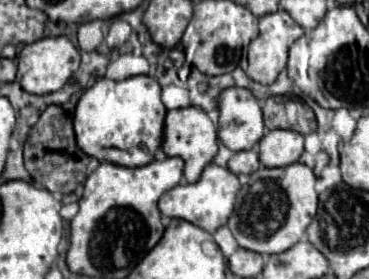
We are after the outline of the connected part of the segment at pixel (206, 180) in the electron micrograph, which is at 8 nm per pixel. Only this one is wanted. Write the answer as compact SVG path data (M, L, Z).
M210 163L204 169L200 181L190 183L190 185L178 185L178 187L166 191L160 197L158 207L160 207L162 215L166 215L166 217L176 217L176 219L190 221L190 223L202 227L204 231L212 233L218 227L226 225L228 217L232 215L238 189L240 189L240 181L238 181L238 177L232 171L228 171L224 167L218 167L216 163Z

